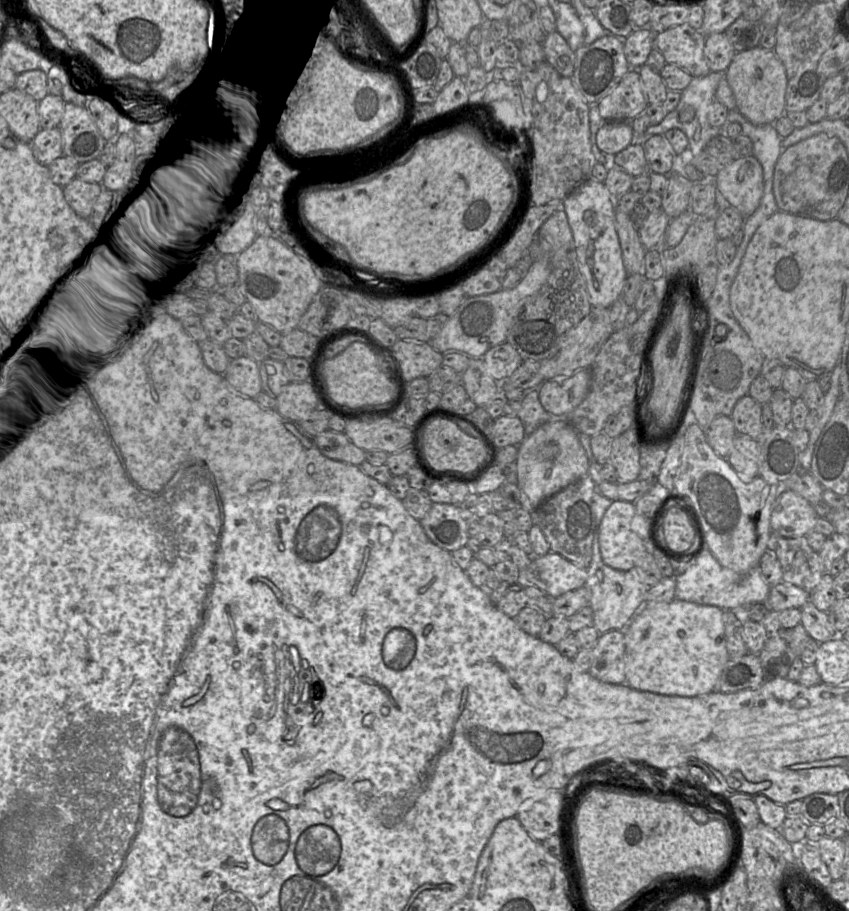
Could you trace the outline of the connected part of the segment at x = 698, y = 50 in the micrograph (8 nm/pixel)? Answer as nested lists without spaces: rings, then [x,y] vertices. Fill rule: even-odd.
[[[683,23],[656,33],[655,48],[663,54],[666,63],[677,65],[692,77],[705,77],[711,72],[704,54],[705,40],[706,36],[701,30],[696,30],[688,23]]]

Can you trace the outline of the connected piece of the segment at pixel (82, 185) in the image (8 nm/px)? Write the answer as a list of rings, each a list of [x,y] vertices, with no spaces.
[[[75,177],[62,190],[66,202],[78,215],[91,217],[93,205],[101,193],[102,185]]]

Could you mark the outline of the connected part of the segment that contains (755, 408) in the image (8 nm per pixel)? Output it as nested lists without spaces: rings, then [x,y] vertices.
[[[749,394],[736,403],[730,416],[737,434],[757,439],[763,431],[762,405]]]

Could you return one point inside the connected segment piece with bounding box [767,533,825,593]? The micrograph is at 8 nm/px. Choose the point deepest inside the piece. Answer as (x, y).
(801, 566)

